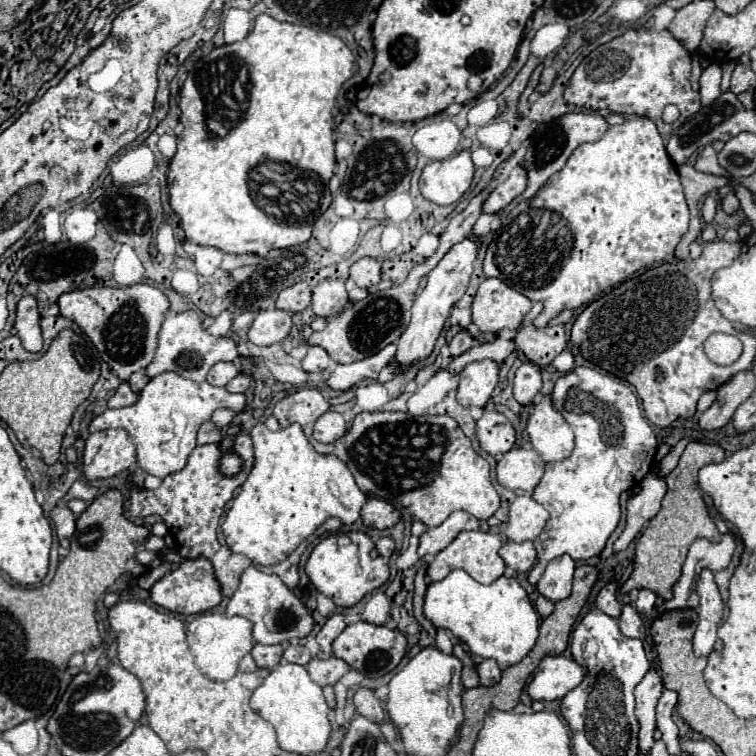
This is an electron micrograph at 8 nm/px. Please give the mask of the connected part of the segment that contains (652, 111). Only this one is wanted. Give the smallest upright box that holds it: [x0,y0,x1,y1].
[564,30,700,136]

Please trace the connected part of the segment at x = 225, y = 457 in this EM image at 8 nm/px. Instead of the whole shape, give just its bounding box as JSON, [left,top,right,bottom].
[220,440,244,478]

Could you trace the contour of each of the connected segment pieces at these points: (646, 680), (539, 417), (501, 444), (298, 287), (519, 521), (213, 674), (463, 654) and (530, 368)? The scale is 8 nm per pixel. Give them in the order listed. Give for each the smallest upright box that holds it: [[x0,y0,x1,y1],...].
[[634,666,664,754],[526,394,574,462],[476,410,516,456],[276,282,312,312],[504,494,550,542],[186,612,254,680],[454,644,480,688],[514,362,542,406]]

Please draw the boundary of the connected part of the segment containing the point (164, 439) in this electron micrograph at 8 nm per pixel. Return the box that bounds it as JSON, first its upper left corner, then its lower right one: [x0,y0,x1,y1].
[90,372,245,478]

